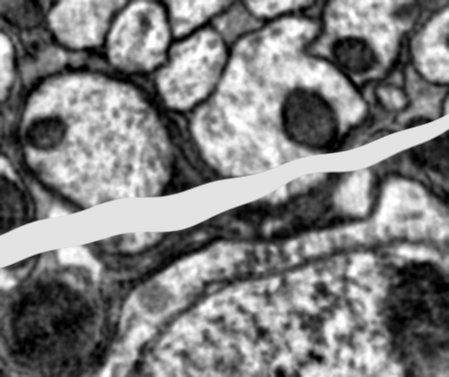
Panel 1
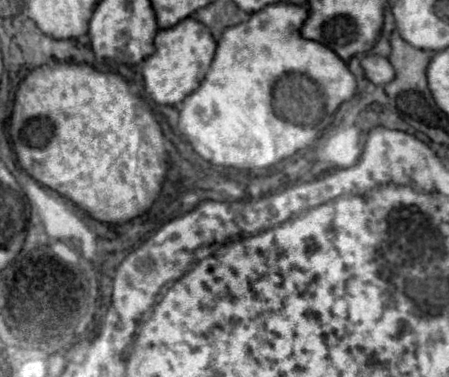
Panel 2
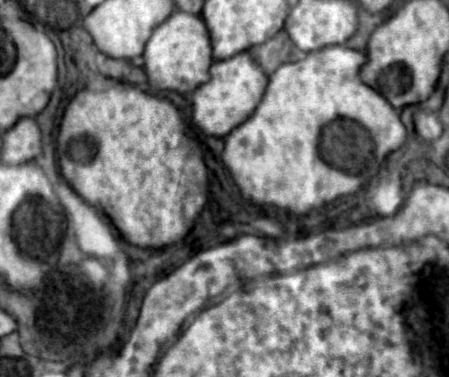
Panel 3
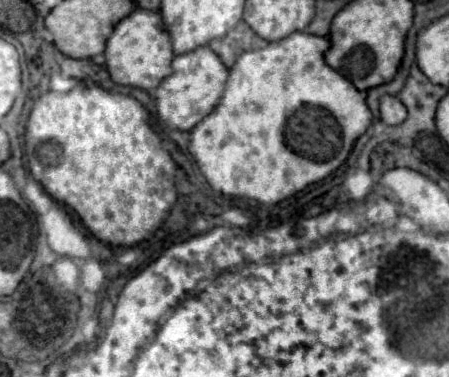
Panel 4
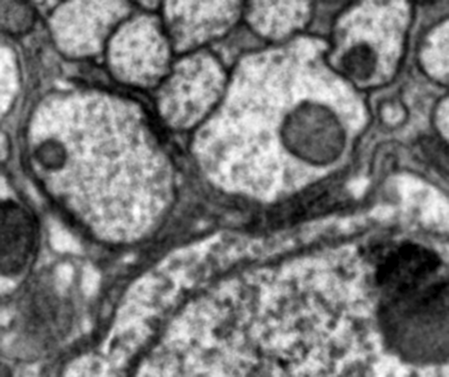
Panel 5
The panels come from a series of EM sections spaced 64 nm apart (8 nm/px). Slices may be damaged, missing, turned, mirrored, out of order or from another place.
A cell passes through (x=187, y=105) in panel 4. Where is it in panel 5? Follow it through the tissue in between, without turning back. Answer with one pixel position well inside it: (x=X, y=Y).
(x=196, y=86)

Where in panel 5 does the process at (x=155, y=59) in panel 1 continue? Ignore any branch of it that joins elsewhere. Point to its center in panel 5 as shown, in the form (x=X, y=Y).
(x=139, y=54)

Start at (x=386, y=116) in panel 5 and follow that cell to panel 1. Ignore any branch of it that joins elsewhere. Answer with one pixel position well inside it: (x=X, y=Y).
(x=390, y=95)

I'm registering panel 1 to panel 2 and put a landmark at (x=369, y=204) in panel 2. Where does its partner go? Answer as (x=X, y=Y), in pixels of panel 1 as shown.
(x=382, y=259)

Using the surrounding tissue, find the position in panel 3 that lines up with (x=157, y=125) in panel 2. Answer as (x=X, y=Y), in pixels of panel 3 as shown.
(x=202, y=153)

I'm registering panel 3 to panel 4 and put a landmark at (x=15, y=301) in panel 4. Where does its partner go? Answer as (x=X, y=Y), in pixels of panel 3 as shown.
(x=40, y=299)

